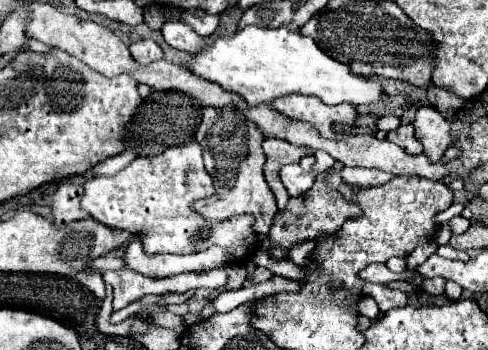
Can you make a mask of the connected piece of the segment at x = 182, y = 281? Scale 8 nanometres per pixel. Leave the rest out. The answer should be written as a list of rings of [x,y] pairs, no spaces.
[[[121,269],[121,271],[105,271],[103,273],[103,281],[113,285],[113,309],[119,311],[123,307],[127,307],[129,303],[141,299],[143,295],[155,293],[185,293],[189,291],[189,283],[191,279],[195,279],[195,273],[181,273],[175,277],[165,277],[165,279],[153,279],[153,277],[145,277],[137,271],[131,269]]]

